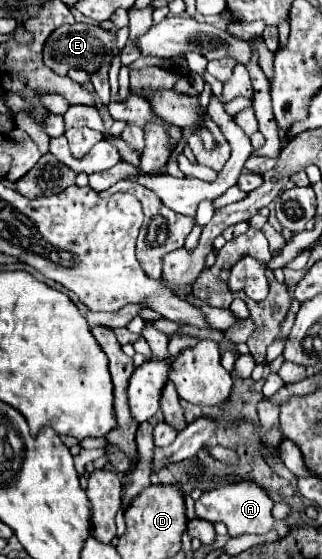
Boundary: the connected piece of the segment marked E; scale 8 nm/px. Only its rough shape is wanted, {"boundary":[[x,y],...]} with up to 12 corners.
{"boundary":[[63,25],[45,43],[45,65],[95,73],[113,59],[115,31]]}

